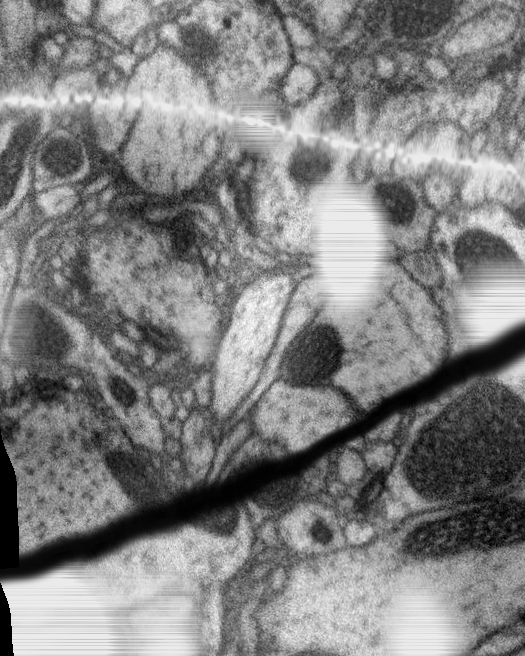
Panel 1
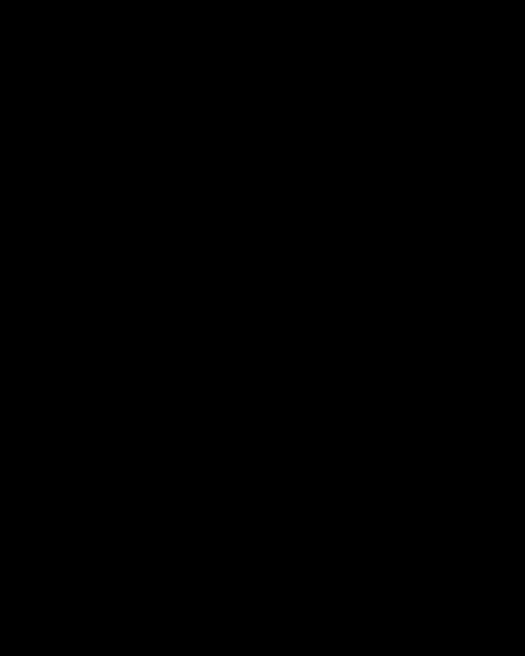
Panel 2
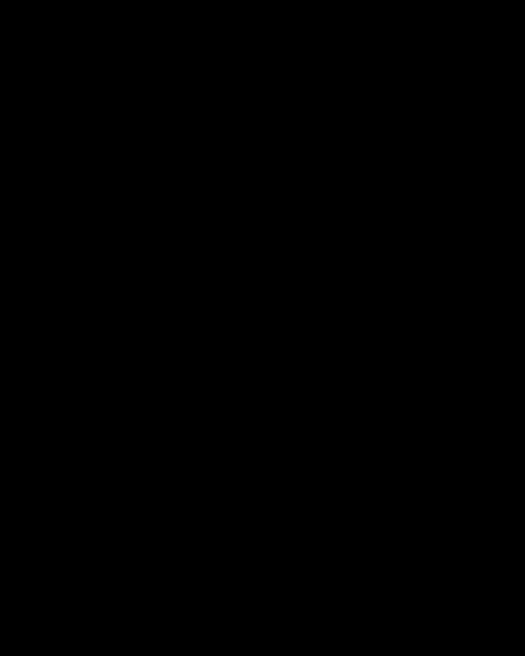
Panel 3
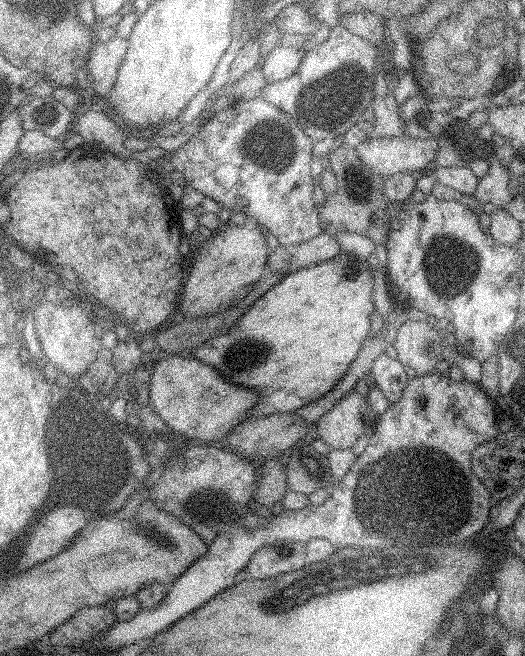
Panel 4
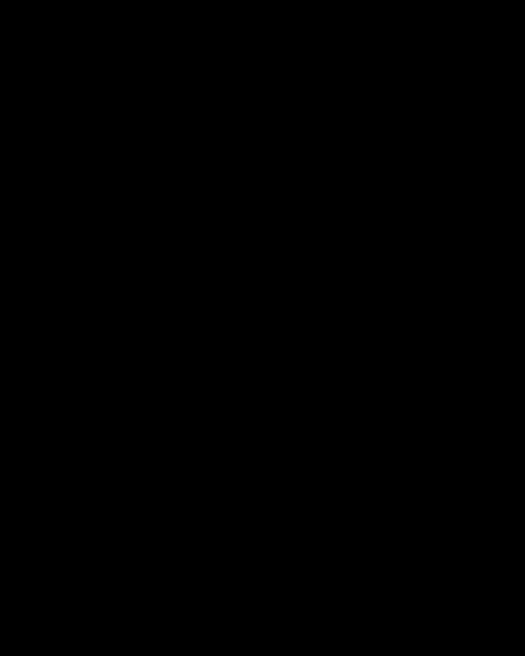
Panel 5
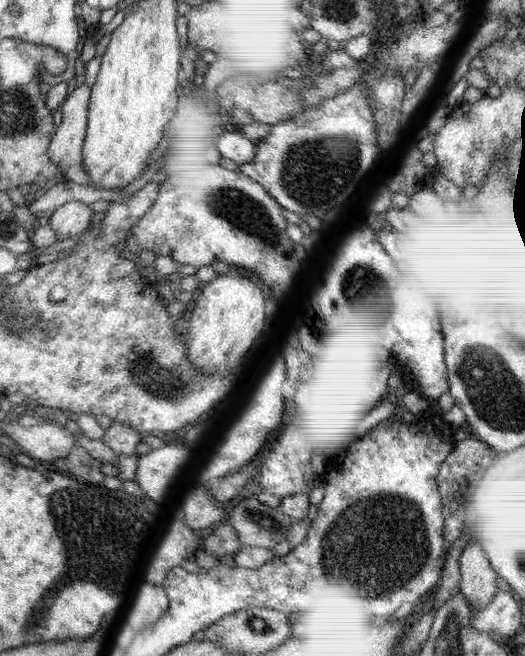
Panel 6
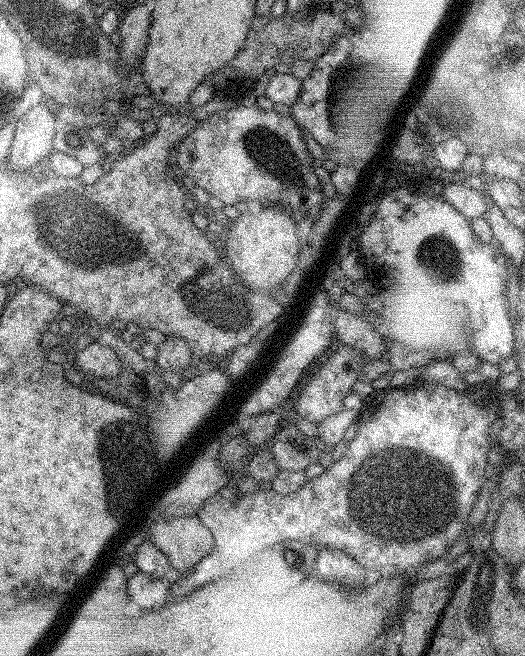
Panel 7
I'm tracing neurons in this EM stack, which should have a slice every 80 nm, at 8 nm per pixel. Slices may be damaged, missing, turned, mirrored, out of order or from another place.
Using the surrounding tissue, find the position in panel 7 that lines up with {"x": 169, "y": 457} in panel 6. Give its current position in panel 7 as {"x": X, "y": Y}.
{"x": 217, "y": 384}

